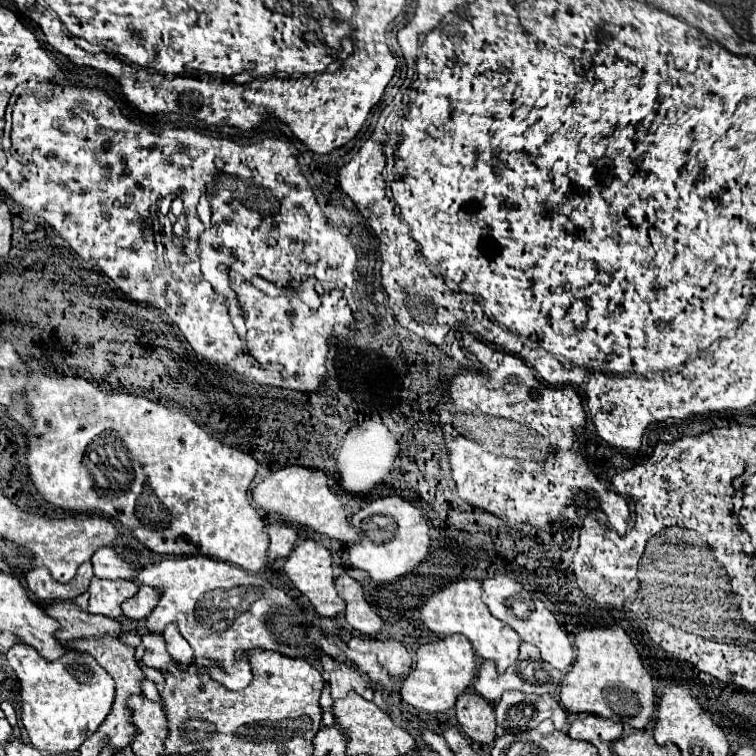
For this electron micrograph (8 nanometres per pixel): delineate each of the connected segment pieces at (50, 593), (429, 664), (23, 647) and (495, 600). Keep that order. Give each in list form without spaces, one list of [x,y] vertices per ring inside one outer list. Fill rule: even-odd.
[[[82,563],[76,577],[70,583],[58,583],[46,567],[38,567],[26,573],[26,581],[30,591],[42,601],[42,603],[52,603],[52,601],[72,601],[80,593],[84,593],[90,585],[90,579],[94,577],[92,565]]]
[[[450,635],[436,643],[420,645],[416,651],[416,667],[402,681],[400,695],[406,703],[424,713],[442,713],[456,705],[458,695],[466,691],[466,687],[476,677],[476,655],[470,641],[462,635]]]
[[[16,643],[14,647],[10,647],[6,657],[20,683],[22,701],[24,701],[22,713],[20,713],[20,723],[26,727],[30,743],[42,755],[78,751],[78,747],[100,727],[100,723],[110,713],[112,701],[114,701],[114,679],[94,661],[94,657],[78,653],[78,651],[70,651],[56,661],[46,661],[44,657],[40,657],[40,653],[34,647],[30,647],[26,643]]]
[[[498,575],[498,577],[490,577],[482,581],[482,601],[488,605],[490,613],[494,617],[498,617],[500,621],[504,621],[506,625],[510,625],[526,643],[532,643],[540,649],[542,653],[542,661],[550,663],[552,667],[566,671],[574,659],[574,647],[570,643],[568,633],[560,627],[560,623],[556,621],[556,617],[552,615],[552,611],[546,609],[546,605],[532,597],[520,583],[516,583],[510,577]]]

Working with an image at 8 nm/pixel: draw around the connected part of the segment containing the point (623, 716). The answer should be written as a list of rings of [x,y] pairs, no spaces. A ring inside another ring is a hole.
[[[620,625],[596,627],[576,635],[576,661],[564,675],[560,701],[568,711],[594,713],[636,729],[644,729],[650,723],[656,707],[652,677]]]

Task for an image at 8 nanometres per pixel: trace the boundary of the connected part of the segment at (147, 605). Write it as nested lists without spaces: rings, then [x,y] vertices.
[[[140,585],[138,593],[130,601],[122,603],[122,611],[130,619],[144,619],[156,607],[156,603],[158,603],[158,589],[152,589],[150,585]]]

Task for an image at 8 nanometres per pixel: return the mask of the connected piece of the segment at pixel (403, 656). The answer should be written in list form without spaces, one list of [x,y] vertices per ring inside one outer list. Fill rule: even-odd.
[[[352,637],[348,641],[350,649],[356,649],[360,653],[376,653],[378,663],[394,677],[402,677],[410,673],[412,659],[406,651],[406,647],[400,641],[394,639],[370,639],[370,637]]]

